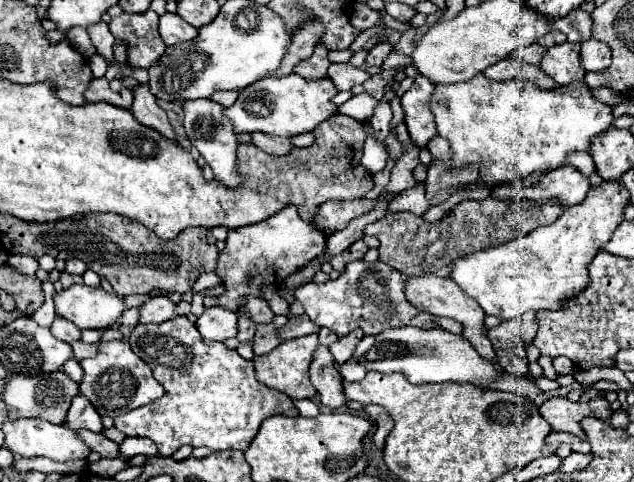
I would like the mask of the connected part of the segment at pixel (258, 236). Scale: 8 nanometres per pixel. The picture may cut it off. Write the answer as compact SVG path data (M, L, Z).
M286 206L272 218L266 218L264 222L232 228L228 230L226 248L220 252L216 266L216 274L222 278L222 284L226 286L228 292L219 297L205 296L204 306L208 308L220 305L235 312L244 302L246 294L260 296L260 286L264 284L278 286L280 296L284 296L288 302L294 302L294 294L286 292L286 288L282 286L284 276L306 266L310 260L322 254L324 248L326 248L324 232L320 232L314 224L302 220L294 206Z

